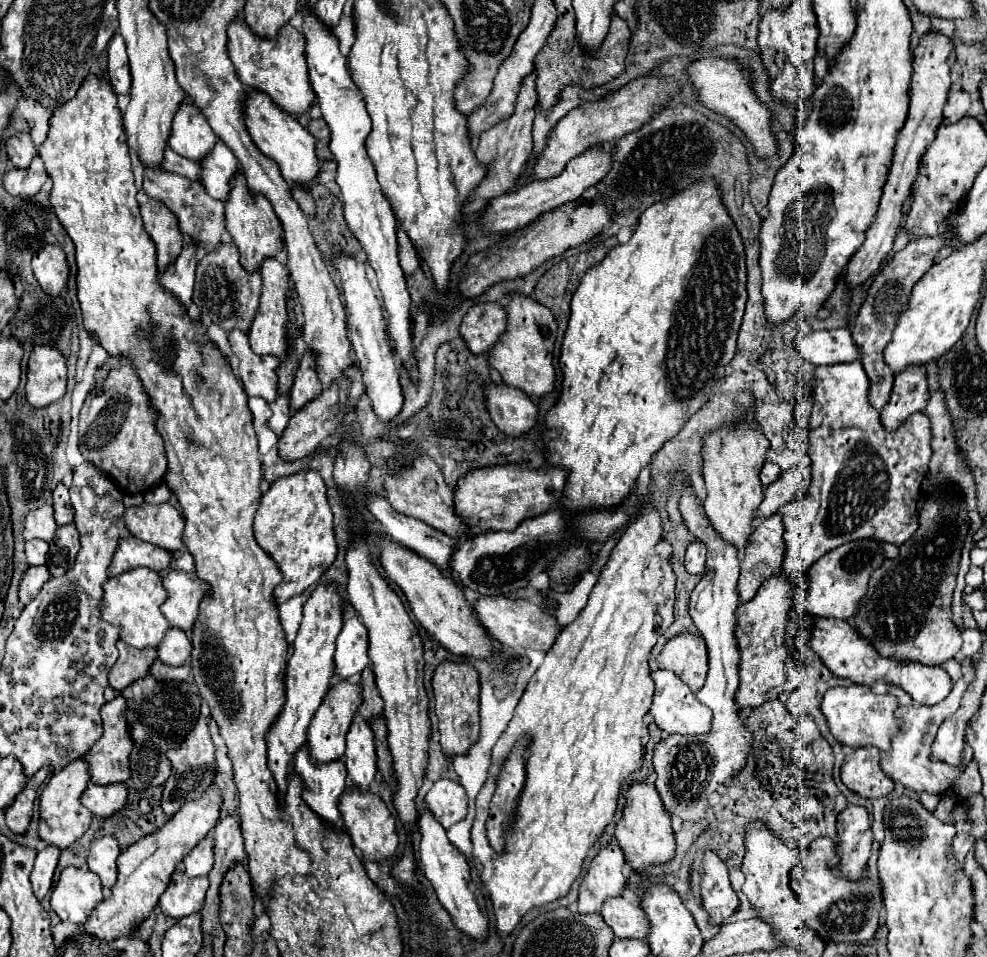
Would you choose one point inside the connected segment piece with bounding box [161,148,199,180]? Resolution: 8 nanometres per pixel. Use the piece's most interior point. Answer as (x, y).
(174, 163)

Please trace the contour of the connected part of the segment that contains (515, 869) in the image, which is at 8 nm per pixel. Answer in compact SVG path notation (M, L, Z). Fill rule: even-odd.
M645 500L645 504L641 504L641 512L637 512L635 520L631 520L625 534L613 548L609 562L603 566L599 580L589 594L587 606L561 630L555 644L545 654L543 664L529 680L519 704L515 706L511 722L491 752L489 778L477 796L477 816L471 828L471 842L473 856L483 864L481 880L491 894L497 930L501 936L511 934L521 916L533 906L559 900L571 890L589 848L613 820L621 784L643 764L643 744L649 740L643 716L649 712L655 690L649 670L649 656L659 634L665 632L673 622L675 604L675 574L671 560L657 554L655 546L659 542L663 542L661 516L653 500ZM521 736L531 736L527 782L517 804L515 822L505 838L505 852L497 854L489 846L485 834L489 800L495 792L495 780L501 764Z

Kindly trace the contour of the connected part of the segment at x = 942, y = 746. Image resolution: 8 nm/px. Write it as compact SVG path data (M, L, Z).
M947 718L933 742L931 758L941 760L949 766L961 766L963 762L963 748L965 748L965 718Z

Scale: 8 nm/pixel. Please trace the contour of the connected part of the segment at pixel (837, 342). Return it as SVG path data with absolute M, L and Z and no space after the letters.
M849 328L817 330L803 336L799 334L795 338L795 348L803 356L803 360L815 366L861 360L859 348L853 344Z

